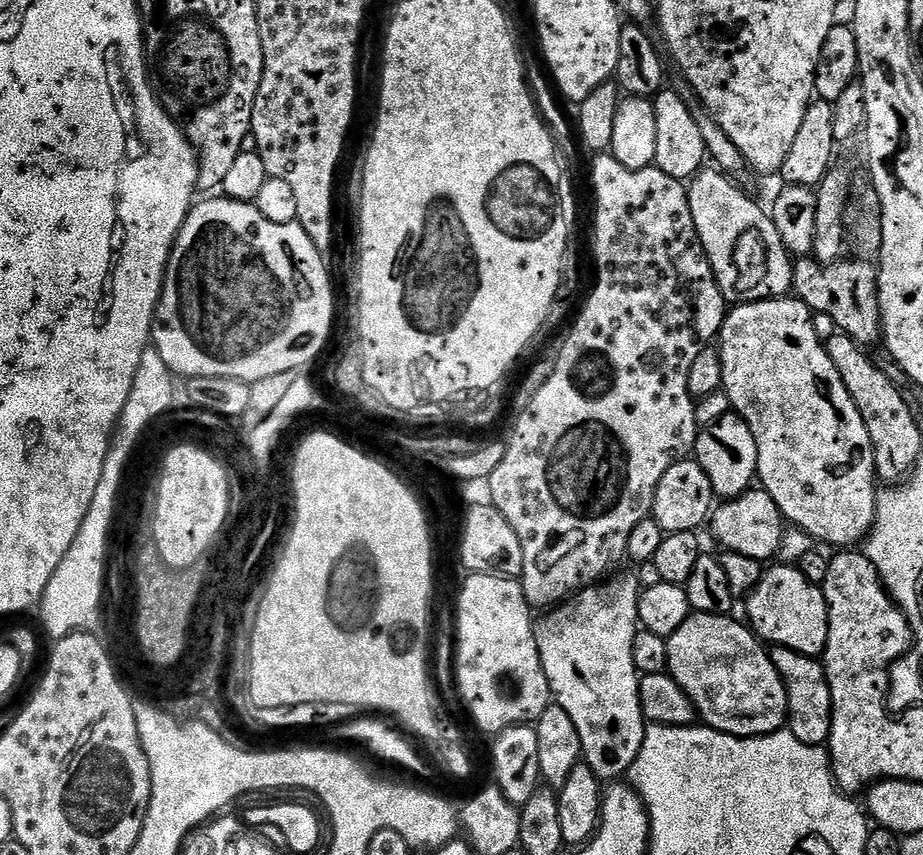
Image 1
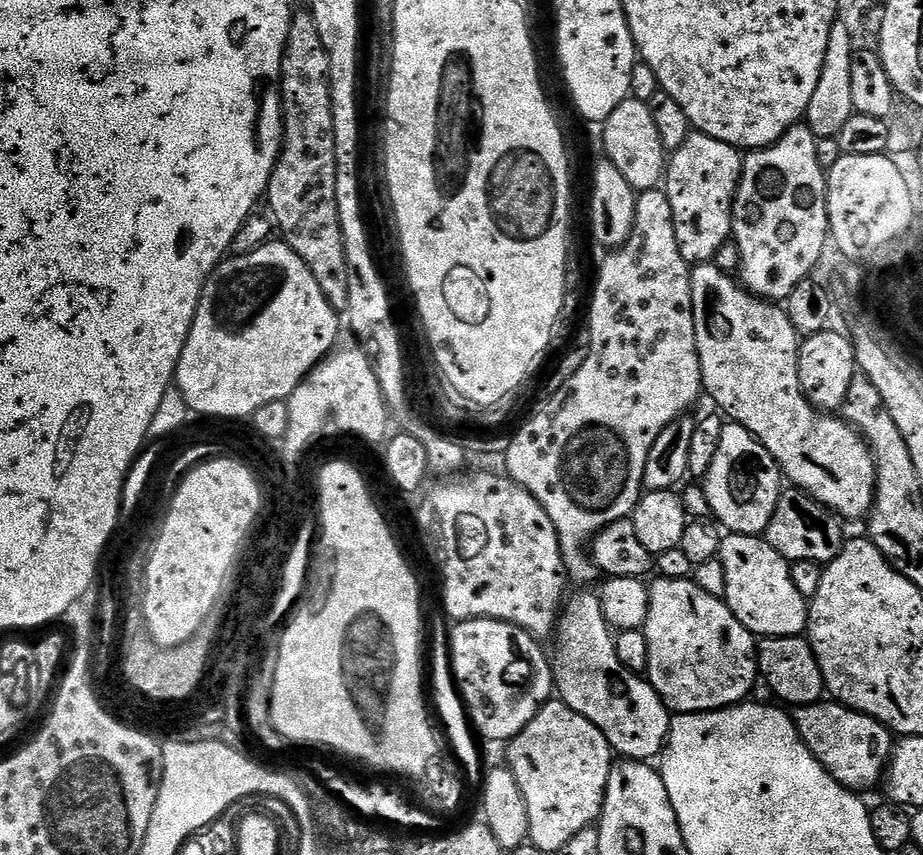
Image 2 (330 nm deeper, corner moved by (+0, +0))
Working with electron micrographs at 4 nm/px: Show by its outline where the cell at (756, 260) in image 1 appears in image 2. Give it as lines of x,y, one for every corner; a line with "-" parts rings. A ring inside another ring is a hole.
703,134
688,136
683,146
671,153
666,164
666,191
674,210
674,230
678,234
680,253
682,258
686,258
688,265
715,261
718,252
727,245
727,240
729,243
732,236
732,207
743,169
744,156
741,149

